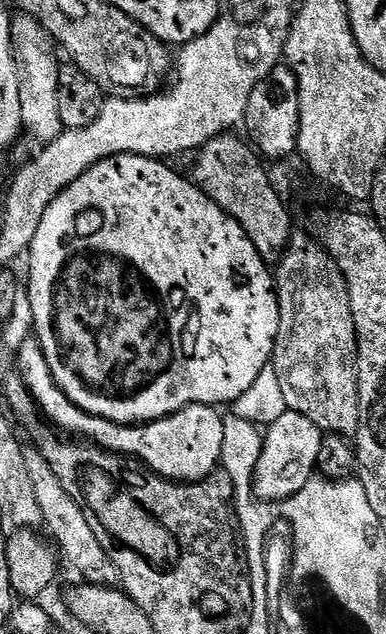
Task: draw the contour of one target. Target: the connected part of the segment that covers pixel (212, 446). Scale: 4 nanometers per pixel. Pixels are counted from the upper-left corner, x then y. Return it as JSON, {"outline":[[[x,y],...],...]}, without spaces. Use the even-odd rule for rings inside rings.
{"outline":[[[26,338],[16,350],[16,354],[18,367],[32,397],[38,402],[39,412],[46,422],[59,432],[94,443],[106,451],[115,451],[117,455],[129,455],[131,459],[145,463],[157,475],[180,483],[197,483],[219,470],[224,449],[224,415],[218,407],[192,403],[183,411],[178,411],[166,419],[156,419],[153,423],[141,425],[108,421],[78,407],[66,395],[54,379],[44,349],[39,345],[37,338]]]}

